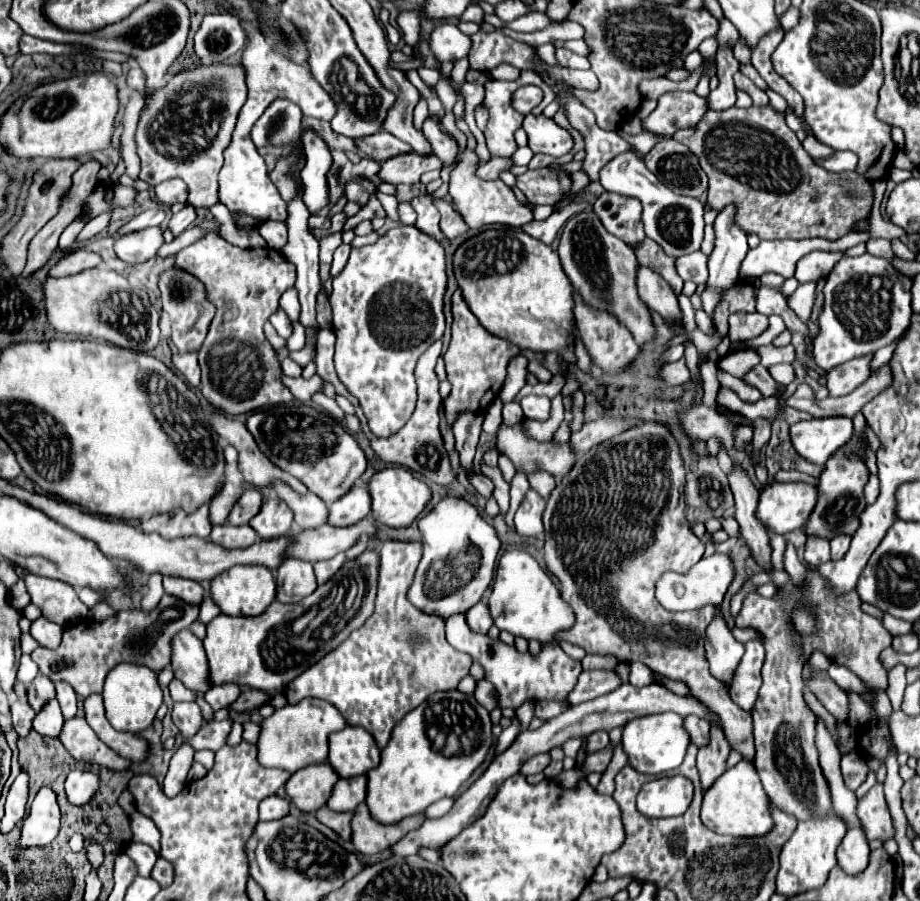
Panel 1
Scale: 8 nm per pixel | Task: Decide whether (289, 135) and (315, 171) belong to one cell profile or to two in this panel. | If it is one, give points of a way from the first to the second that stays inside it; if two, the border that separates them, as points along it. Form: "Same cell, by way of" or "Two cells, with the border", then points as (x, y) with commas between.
Two cells, with the border (303, 128), (301, 136), (301, 150), (304, 151), (304, 155), (306, 158), (306, 164), (301, 174), (301, 180), (304, 184), (303, 189)

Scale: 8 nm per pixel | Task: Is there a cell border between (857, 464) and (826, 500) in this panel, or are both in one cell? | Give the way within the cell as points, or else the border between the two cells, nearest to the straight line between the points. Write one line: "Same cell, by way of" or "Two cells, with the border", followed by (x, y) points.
Same cell, by way of (842, 481)

